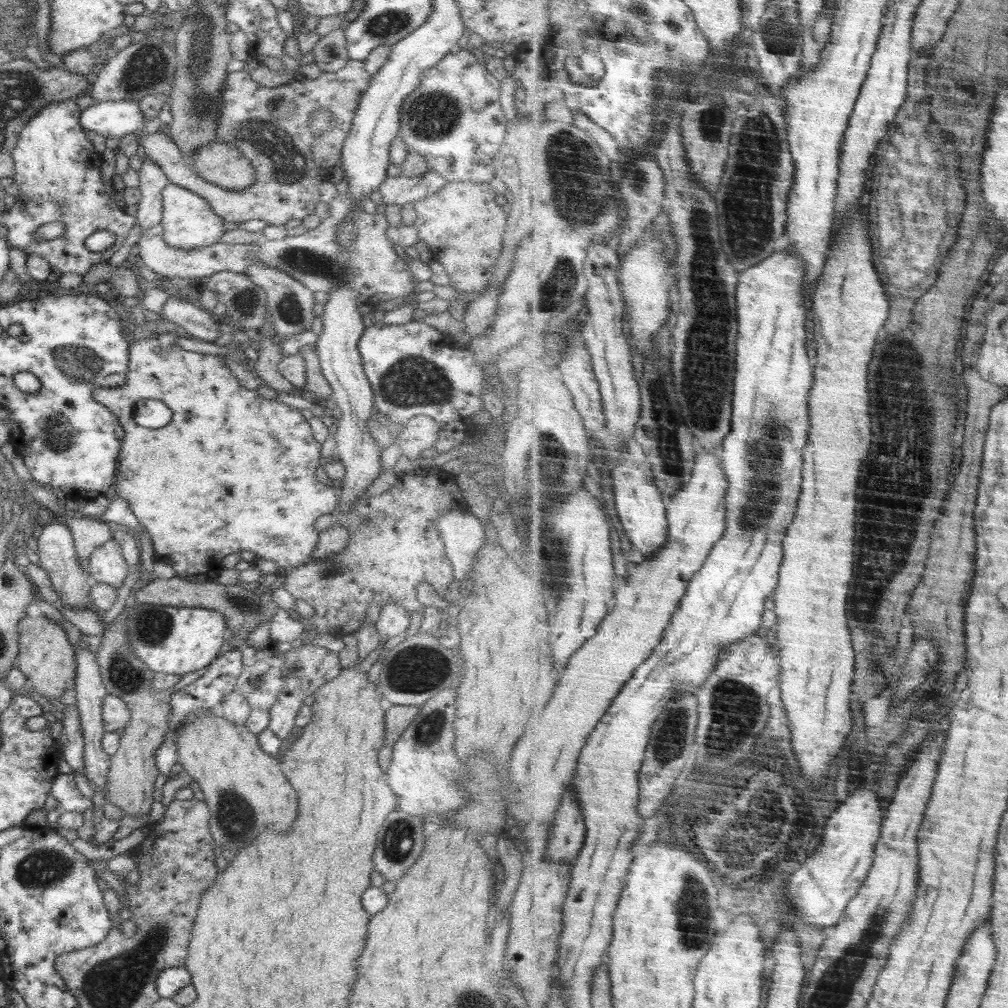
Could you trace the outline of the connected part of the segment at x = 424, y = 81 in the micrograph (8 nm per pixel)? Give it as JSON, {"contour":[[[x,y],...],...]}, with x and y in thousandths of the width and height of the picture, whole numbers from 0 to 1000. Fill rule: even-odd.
{"contour":[[[463,48],[442,54],[433,65],[418,71],[417,83],[397,106],[396,134],[405,150],[423,157],[425,167],[433,170],[442,181],[468,180],[476,183],[492,183],[490,160],[492,152],[508,129],[495,100],[496,80],[478,64]]]}

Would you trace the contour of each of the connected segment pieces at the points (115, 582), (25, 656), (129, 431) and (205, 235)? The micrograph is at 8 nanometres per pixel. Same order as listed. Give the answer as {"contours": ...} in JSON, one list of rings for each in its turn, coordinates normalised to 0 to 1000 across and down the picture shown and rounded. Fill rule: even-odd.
{"contours":[[[[113,535],[95,543],[88,554],[88,570],[92,577],[103,578],[117,584],[129,563],[121,553],[119,540]]],[[[26,610],[20,615],[17,624],[19,625],[19,646],[16,653],[17,664],[24,669],[24,672],[29,673],[36,687],[39,687],[47,693],[59,693],[61,688],[63,688],[63,686],[67,683],[67,680],[73,680],[70,677],[75,672],[74,645],[71,644],[64,625],[44,610],[35,613]]],[[[173,328],[161,330],[155,335],[143,335],[141,337],[132,337],[128,345],[128,362],[125,381],[119,384],[103,385],[93,384],[91,389],[93,397],[103,402],[105,406],[115,412],[119,424],[123,426],[123,435],[118,452],[116,470],[113,480],[113,494],[123,494],[128,500],[129,506],[135,511],[137,519],[143,522],[147,527],[149,536],[154,546],[156,556],[163,557],[171,562],[176,567],[176,571],[186,575],[208,576],[212,569],[219,564],[221,556],[230,551],[235,553],[235,549],[244,546],[250,548],[255,553],[262,556],[272,556],[277,562],[279,567],[283,567],[300,559],[306,559],[309,556],[310,547],[313,544],[315,531],[312,528],[312,518],[320,510],[329,510],[336,503],[336,491],[332,481],[324,481],[313,475],[312,467],[318,462],[318,442],[311,434],[308,421],[299,409],[292,404],[281,401],[276,396],[264,397],[256,389],[245,387],[238,383],[234,374],[223,360],[221,353],[212,353],[210,351],[198,351],[179,344],[175,339],[178,333]],[[143,396],[158,397],[162,399],[171,408],[171,418],[163,425],[152,427],[141,425],[133,419],[132,403]]],[[[169,182],[160,191],[161,194],[161,218],[162,237],[171,246],[192,248],[199,244],[206,244],[216,240],[223,231],[222,217],[218,216],[209,204],[196,192],[192,192],[185,187]]]]}

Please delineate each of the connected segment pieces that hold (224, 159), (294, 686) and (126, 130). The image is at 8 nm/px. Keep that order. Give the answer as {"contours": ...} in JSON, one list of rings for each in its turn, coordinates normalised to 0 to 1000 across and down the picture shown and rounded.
{"contours":[[[[216,139],[207,141],[190,151],[189,157],[195,174],[220,188],[238,190],[254,183],[249,161],[229,143]]],[[[296,639],[287,646],[281,648],[282,663],[280,669],[283,672],[282,683],[274,689],[274,696],[267,704],[267,723],[279,732],[284,734],[292,720],[294,720],[293,712],[298,701],[307,697],[311,687],[317,683],[322,677],[329,675],[339,667],[335,648],[319,643],[313,639]]],[[[135,99],[99,100],[80,110],[78,124],[105,137],[119,137],[139,130],[145,121]]]]}

